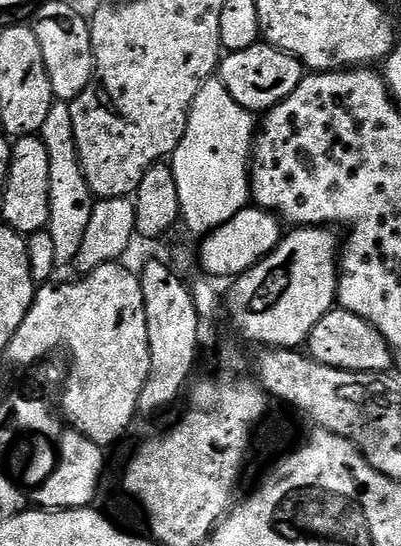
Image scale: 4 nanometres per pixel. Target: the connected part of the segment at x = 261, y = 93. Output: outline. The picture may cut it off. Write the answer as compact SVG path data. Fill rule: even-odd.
M258 43L234 53L226 52L219 66L219 79L223 87L227 87L231 99L235 99L235 103L254 115L264 115L283 103L283 99L287 99L287 95L299 87L306 73L307 70L299 59L268 43Z

